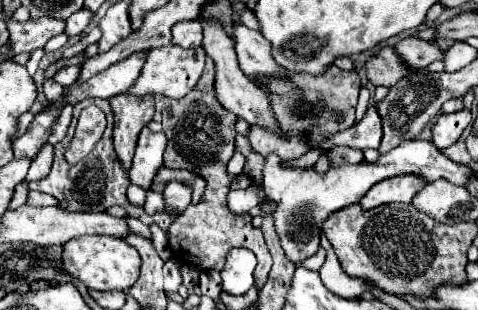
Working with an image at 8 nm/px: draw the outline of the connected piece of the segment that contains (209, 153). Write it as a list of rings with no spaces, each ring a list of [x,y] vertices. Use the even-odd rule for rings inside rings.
[[[207,57],[205,71],[203,71],[199,83],[189,93],[189,97],[177,101],[177,107],[163,107],[163,111],[161,111],[161,115],[167,121],[169,121],[169,111],[171,111],[171,117],[175,117],[177,121],[193,121],[189,125],[181,125],[181,135],[177,137],[177,141],[169,141],[169,125],[163,125],[163,133],[167,137],[165,167],[191,169],[207,179],[207,189],[203,193],[203,199],[197,205],[189,205],[185,209],[185,213],[181,213],[169,227],[169,247],[177,261],[195,265],[203,271],[207,271],[207,269],[221,271],[225,253],[233,247],[245,247],[245,249],[253,251],[257,257],[255,285],[263,287],[267,273],[271,269],[271,255],[267,251],[261,229],[255,229],[251,225],[249,215],[233,215],[225,203],[225,197],[229,193],[229,183],[233,179],[227,173],[227,161],[231,159],[231,155],[235,151],[233,143],[235,143],[235,135],[237,135],[237,131],[235,131],[237,117],[233,113],[225,111],[223,107],[219,107],[219,103],[215,99],[215,91],[213,91],[213,79],[215,79],[215,67],[213,67],[213,61]],[[205,121],[213,121],[213,125],[207,125]]]

